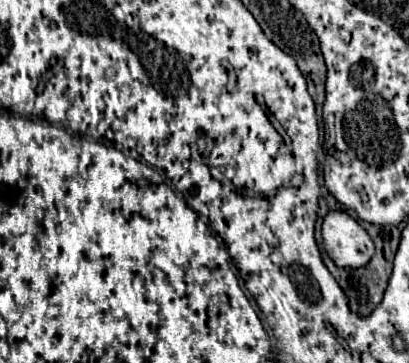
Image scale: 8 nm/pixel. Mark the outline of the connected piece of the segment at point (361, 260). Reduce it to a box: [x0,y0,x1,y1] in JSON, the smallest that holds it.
[323,211,375,269]

